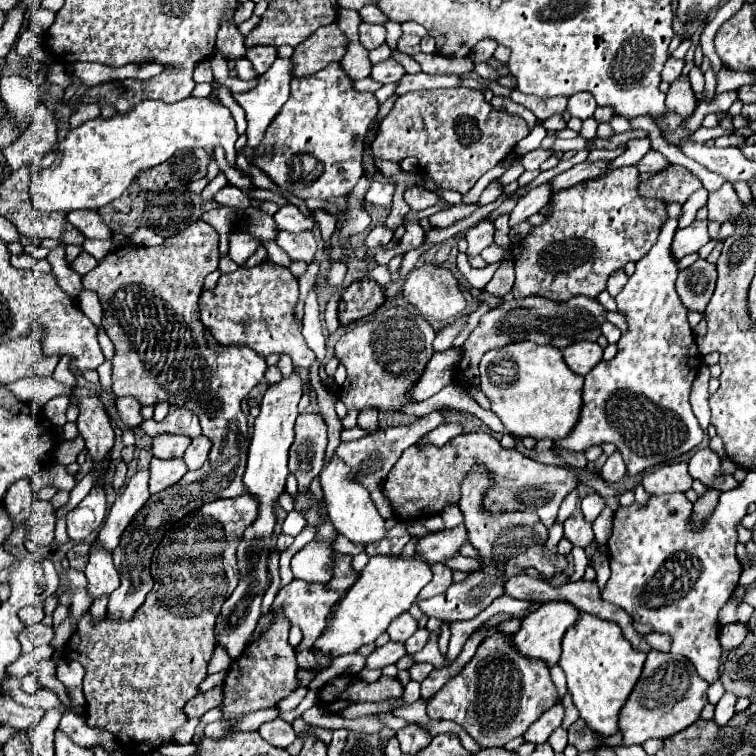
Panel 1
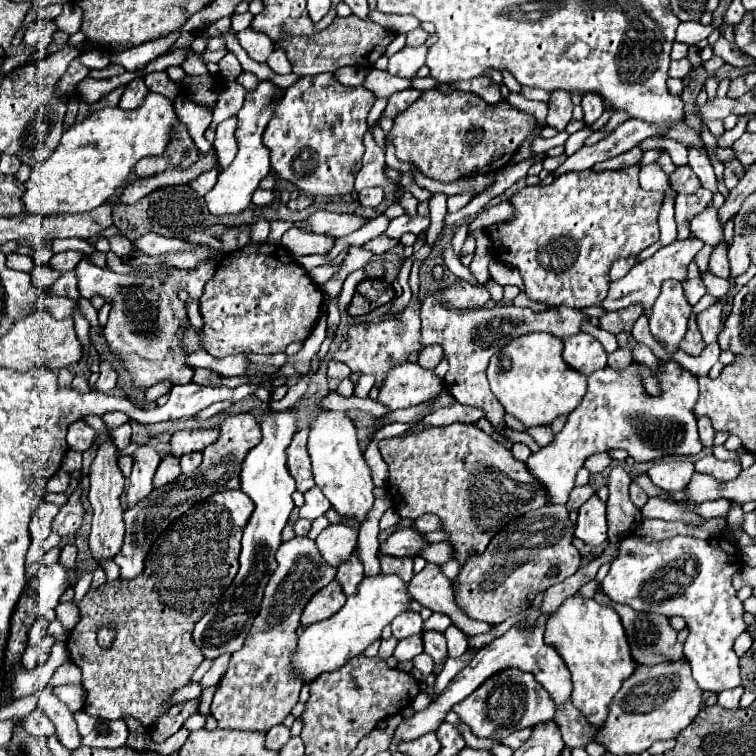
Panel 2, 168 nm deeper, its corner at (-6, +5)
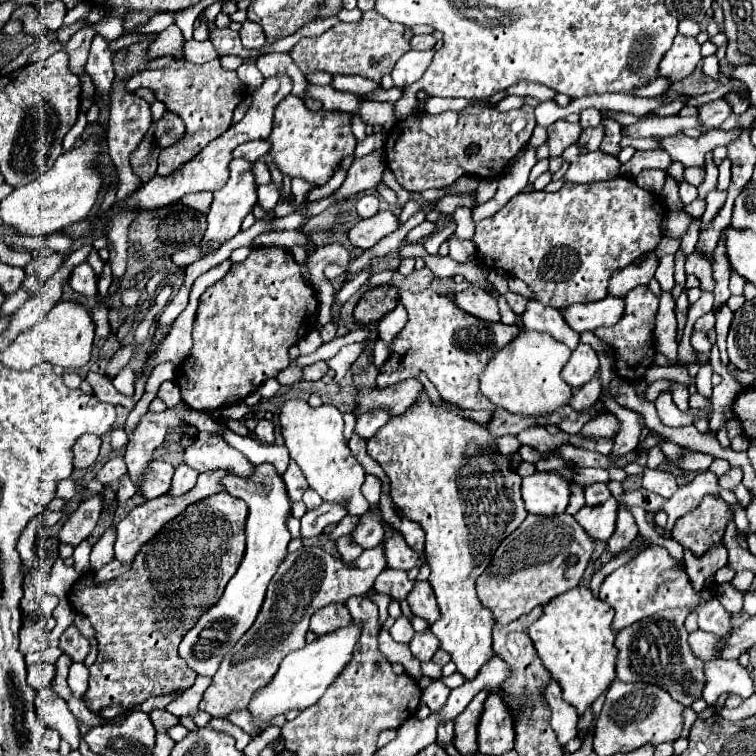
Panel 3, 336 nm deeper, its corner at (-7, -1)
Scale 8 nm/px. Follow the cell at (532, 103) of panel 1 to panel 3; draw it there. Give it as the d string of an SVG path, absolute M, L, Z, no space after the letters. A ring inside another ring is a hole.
M559 119L553 125L549 125L547 127L547 133L549 133L547 143L549 143L549 149L551 149L551 157L559 157L569 145L577 143L581 131L583 129L579 125L567 123L565 119Z

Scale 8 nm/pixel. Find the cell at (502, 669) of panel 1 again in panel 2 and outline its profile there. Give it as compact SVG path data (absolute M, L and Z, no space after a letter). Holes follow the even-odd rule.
M510 667L508 671L498 671L492 679L486 679L486 683L482 683L482 687L478 687L472 695L456 703L452 711L470 725L476 737L500 741L514 731L554 719L554 699L550 699L550 693L534 679L534 675Z

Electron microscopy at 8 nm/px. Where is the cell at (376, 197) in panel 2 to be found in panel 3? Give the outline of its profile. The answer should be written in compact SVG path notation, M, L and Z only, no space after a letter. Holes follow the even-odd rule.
M367 193L367 195L359 197L359 201L357 201L357 213L359 213L359 217L363 217L363 219L371 217L377 211L379 211L379 199L375 195Z

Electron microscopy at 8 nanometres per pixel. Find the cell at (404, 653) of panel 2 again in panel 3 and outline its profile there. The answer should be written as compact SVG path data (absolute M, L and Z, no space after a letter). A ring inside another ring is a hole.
M427 629L425 633L415 633L411 643L409 643L411 653L419 659L419 661L429 661L435 651L439 649L439 639L431 633L431 629Z

